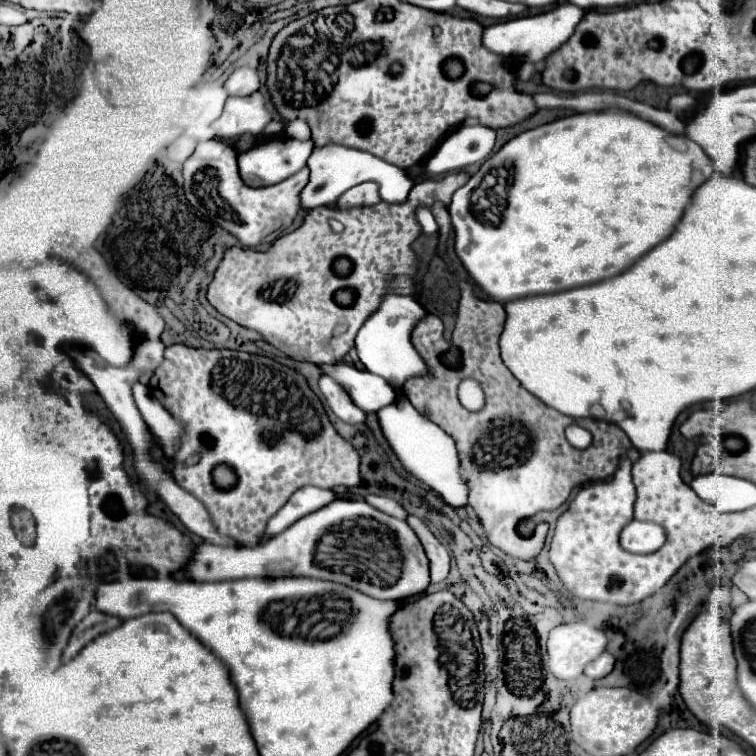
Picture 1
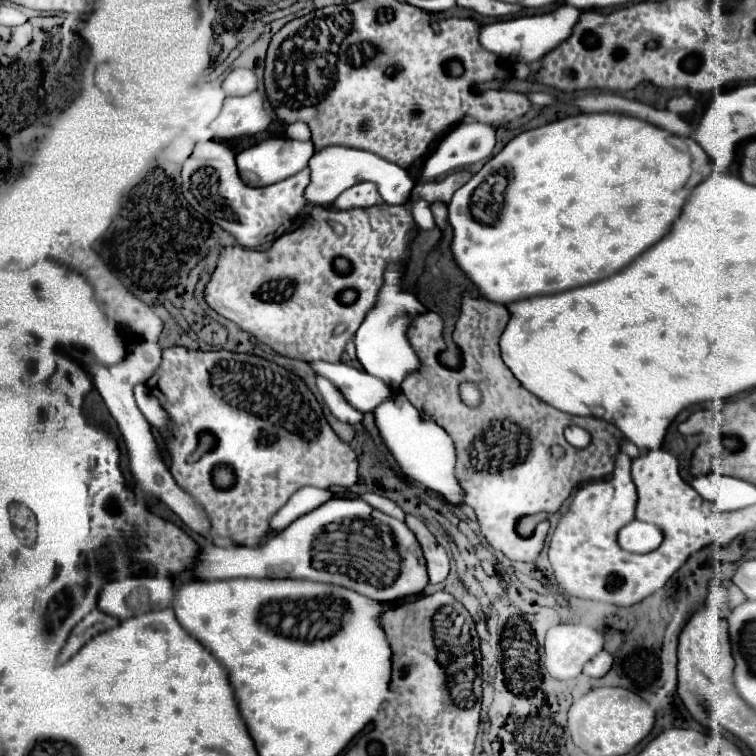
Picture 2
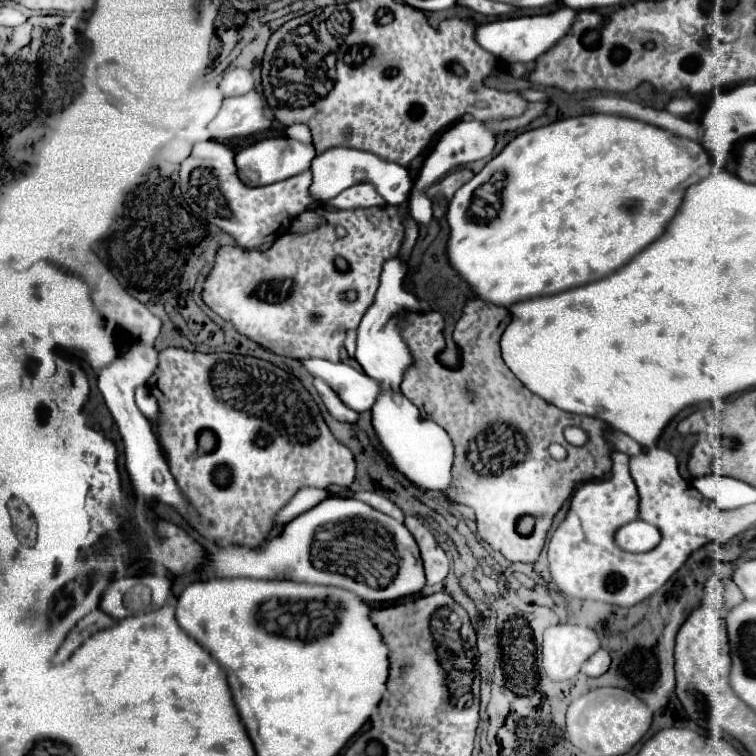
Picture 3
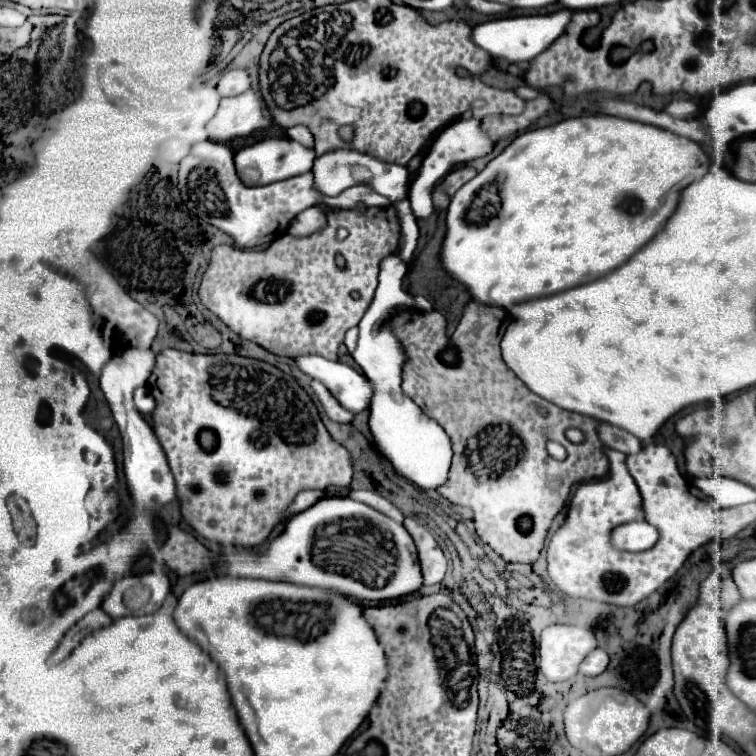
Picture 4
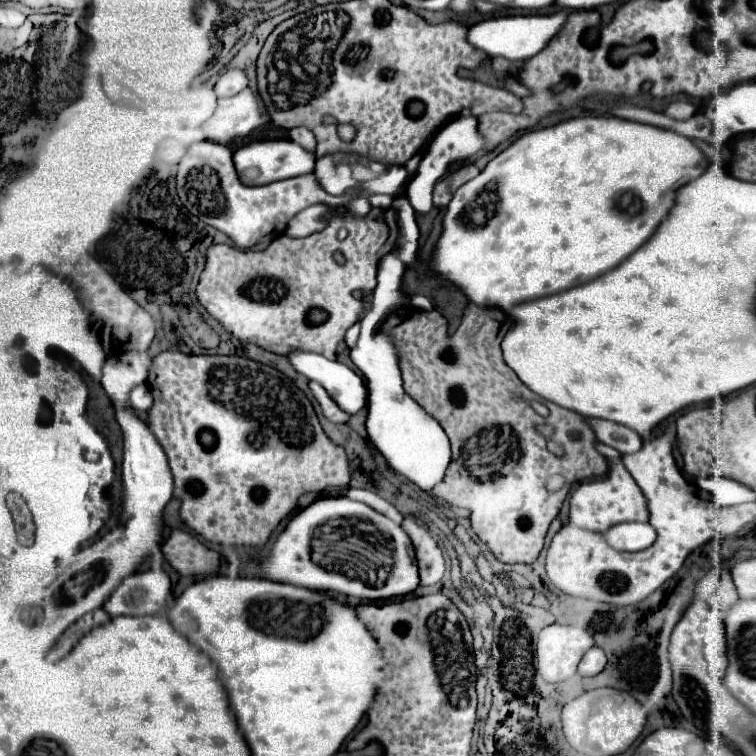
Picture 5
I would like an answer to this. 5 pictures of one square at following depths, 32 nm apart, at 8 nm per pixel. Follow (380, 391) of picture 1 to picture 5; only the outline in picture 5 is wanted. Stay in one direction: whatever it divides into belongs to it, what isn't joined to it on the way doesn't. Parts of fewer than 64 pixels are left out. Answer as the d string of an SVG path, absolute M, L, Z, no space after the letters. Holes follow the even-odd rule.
M290 352L286 354L290 366L306 376L308 380L314 380L322 384L322 388L328 392L328 396L348 414L356 414L366 404L366 386L364 380L348 366L344 366L338 360L328 360L314 352Z

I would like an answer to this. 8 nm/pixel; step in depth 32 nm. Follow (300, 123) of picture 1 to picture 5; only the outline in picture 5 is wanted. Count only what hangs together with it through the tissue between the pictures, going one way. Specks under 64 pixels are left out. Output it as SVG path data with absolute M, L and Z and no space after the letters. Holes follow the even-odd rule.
M294 128L288 134L290 134L290 138L294 142L298 142L300 146L304 146L308 152L314 154L314 150L316 150L316 136L308 128Z

